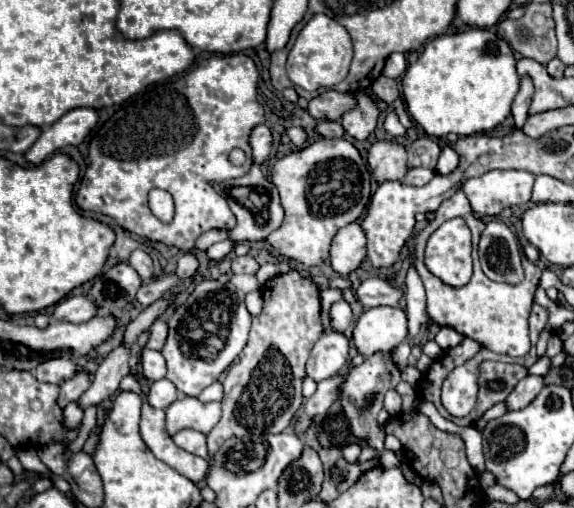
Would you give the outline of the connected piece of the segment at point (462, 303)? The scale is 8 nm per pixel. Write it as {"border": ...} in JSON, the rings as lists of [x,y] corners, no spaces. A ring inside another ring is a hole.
{"border":[[[462,191],[454,193],[450,199],[446,199],[438,209],[436,209],[436,219],[432,223],[428,223],[420,233],[418,233],[418,241],[416,241],[416,269],[422,277],[422,283],[426,287],[426,315],[428,315],[428,323],[430,325],[440,325],[440,327],[452,327],[456,329],[460,335],[470,337],[474,341],[478,341],[482,347],[498,353],[498,355],[508,355],[508,357],[524,357],[530,351],[530,339],[528,339],[528,311],[532,307],[532,299],[534,299],[534,291],[538,287],[540,281],[540,267],[528,259],[522,259],[522,267],[524,267],[524,281],[518,285],[510,285],[510,283],[496,283],[492,279],[488,279],[482,269],[480,269],[480,261],[478,261],[478,253],[474,257],[474,273],[472,279],[462,285],[462,287],[450,287],[446,285],[442,279],[438,279],[432,271],[428,271],[428,267],[424,265],[424,249],[426,249],[426,241],[430,237],[430,233],[434,233],[444,221],[446,221],[446,207],[452,207],[454,217],[464,217],[470,231],[472,231],[472,245],[474,249],[478,247],[478,239],[480,233],[484,231],[484,221],[480,221],[478,217],[472,215],[470,207],[468,207],[468,199],[464,197]]]}

